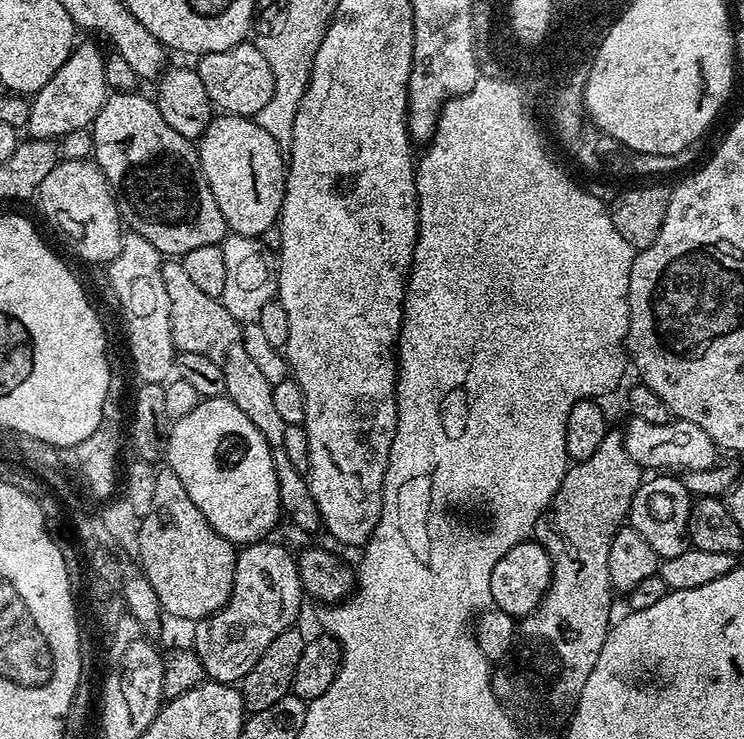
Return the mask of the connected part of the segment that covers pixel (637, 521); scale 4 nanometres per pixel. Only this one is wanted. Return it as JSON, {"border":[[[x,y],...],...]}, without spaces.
{"border":[[[656,474],[653,476],[656,476],[653,480],[645,479],[634,494],[627,523],[634,530],[638,530],[638,534],[642,534],[646,542],[650,542],[652,549],[661,558],[674,558],[690,547],[688,523],[694,497],[679,475]]]}

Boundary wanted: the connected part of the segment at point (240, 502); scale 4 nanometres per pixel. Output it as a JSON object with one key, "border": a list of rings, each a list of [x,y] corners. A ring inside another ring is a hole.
{"border":[[[227,395],[210,396],[201,399],[198,406],[194,406],[194,410],[190,410],[190,414],[186,414],[186,418],[175,421],[169,427],[166,433],[166,461],[167,467],[178,478],[178,482],[182,482],[182,486],[186,490],[186,494],[190,494],[190,502],[194,502],[194,506],[198,506],[198,510],[202,510],[202,514],[206,518],[206,522],[210,522],[210,526],[214,526],[214,530],[218,530],[218,534],[222,534],[222,538],[232,541],[237,546],[245,544],[255,544],[263,541],[264,536],[276,524],[276,519],[281,519],[280,499],[278,498],[278,474],[274,470],[274,458],[270,458],[270,446],[266,442],[266,438],[259,432],[258,426],[254,426],[254,422],[250,422],[250,418],[246,418],[246,414],[242,414],[242,410],[238,410],[238,406],[234,406],[234,402],[229,400]]]}

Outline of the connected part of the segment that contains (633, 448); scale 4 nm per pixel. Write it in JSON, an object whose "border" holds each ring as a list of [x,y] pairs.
{"border":[[[675,418],[667,424],[642,422],[629,419],[628,425],[622,428],[624,433],[624,449],[641,469],[656,468],[652,470],[679,470],[681,473],[694,470],[714,468],[718,463],[718,449],[716,443],[702,430],[702,426],[694,426],[694,422],[677,420]]]}

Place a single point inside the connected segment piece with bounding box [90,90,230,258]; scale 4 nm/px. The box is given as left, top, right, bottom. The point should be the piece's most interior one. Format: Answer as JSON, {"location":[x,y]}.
{"location":[155,176]}

